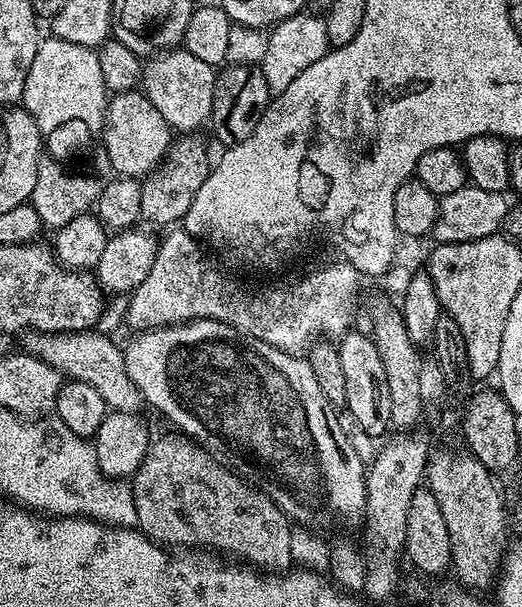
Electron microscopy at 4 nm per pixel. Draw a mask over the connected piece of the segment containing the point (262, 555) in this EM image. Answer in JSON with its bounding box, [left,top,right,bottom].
[132,434,292,574]

